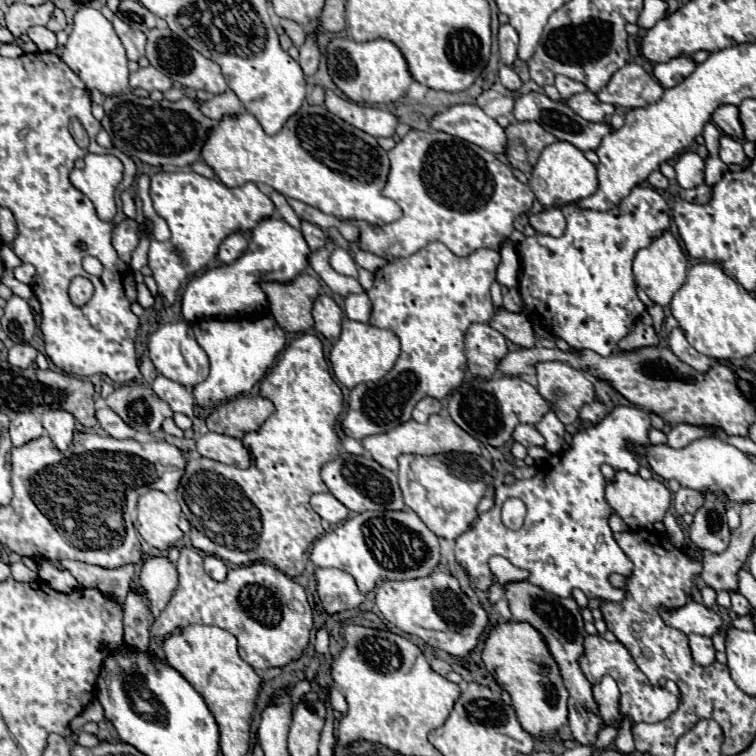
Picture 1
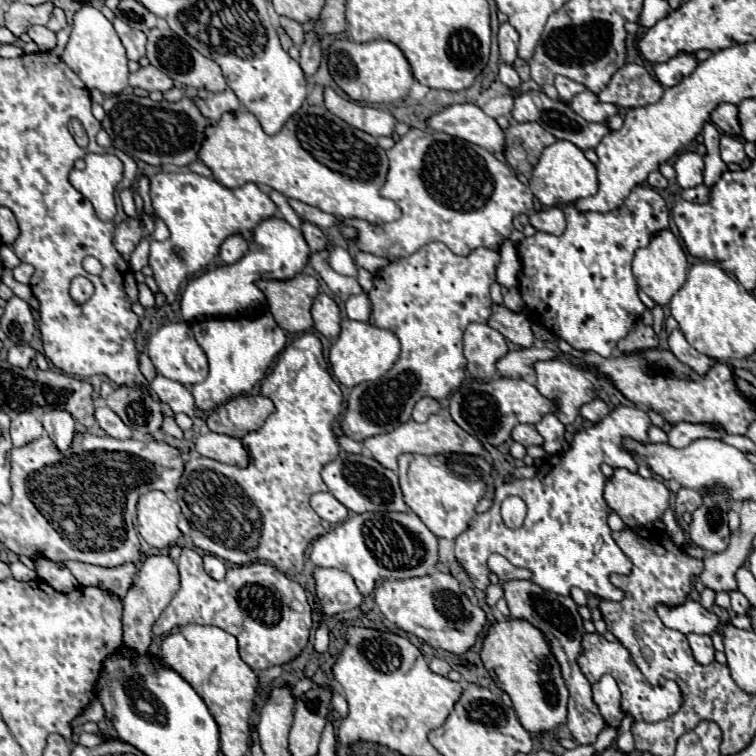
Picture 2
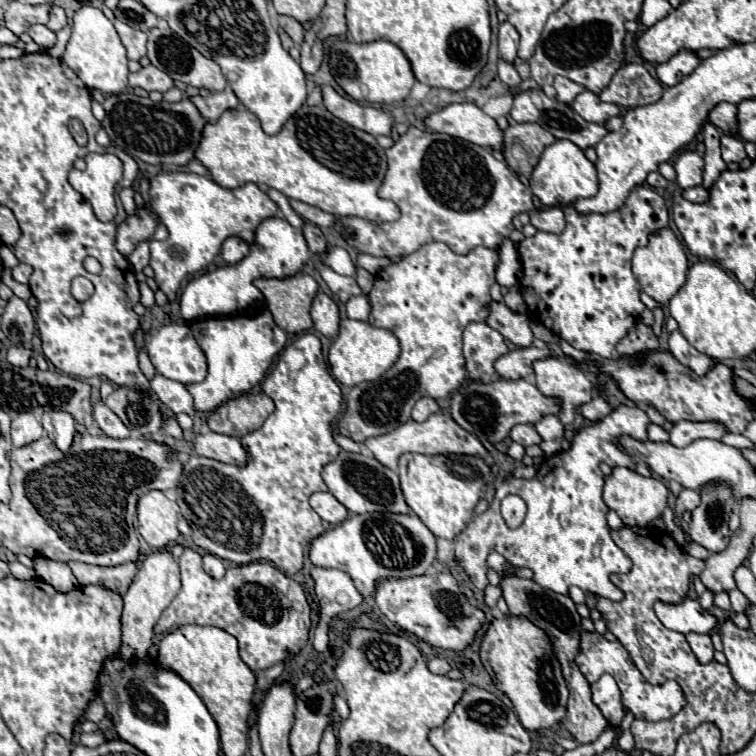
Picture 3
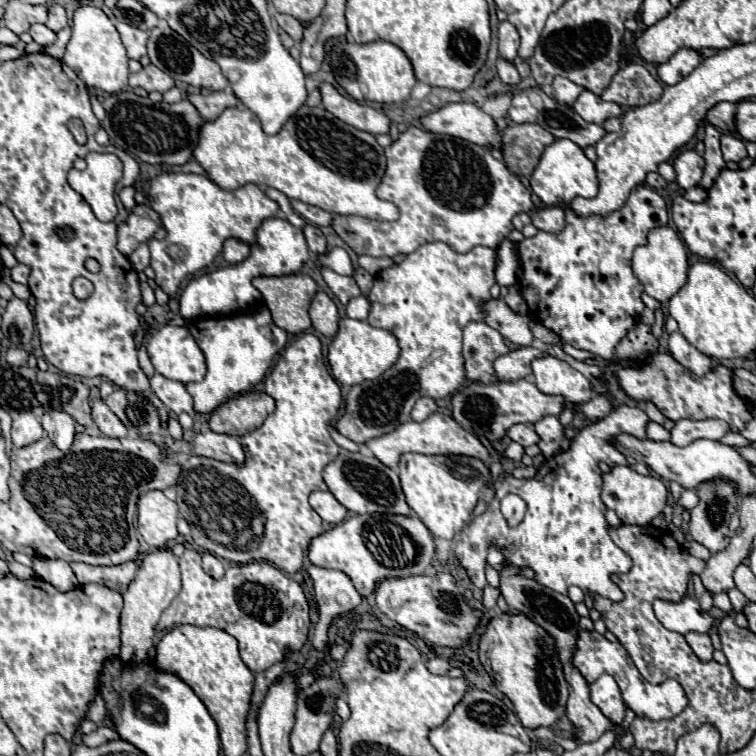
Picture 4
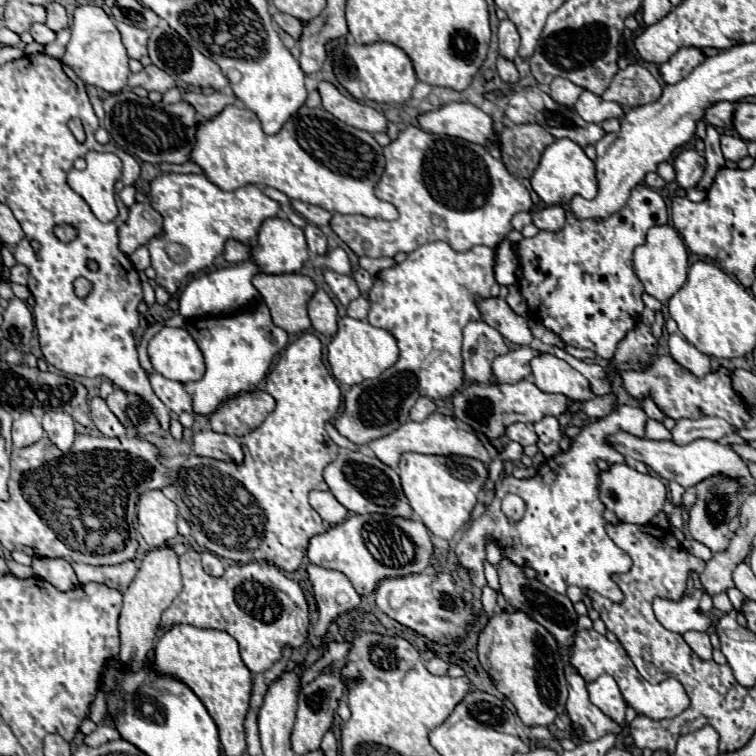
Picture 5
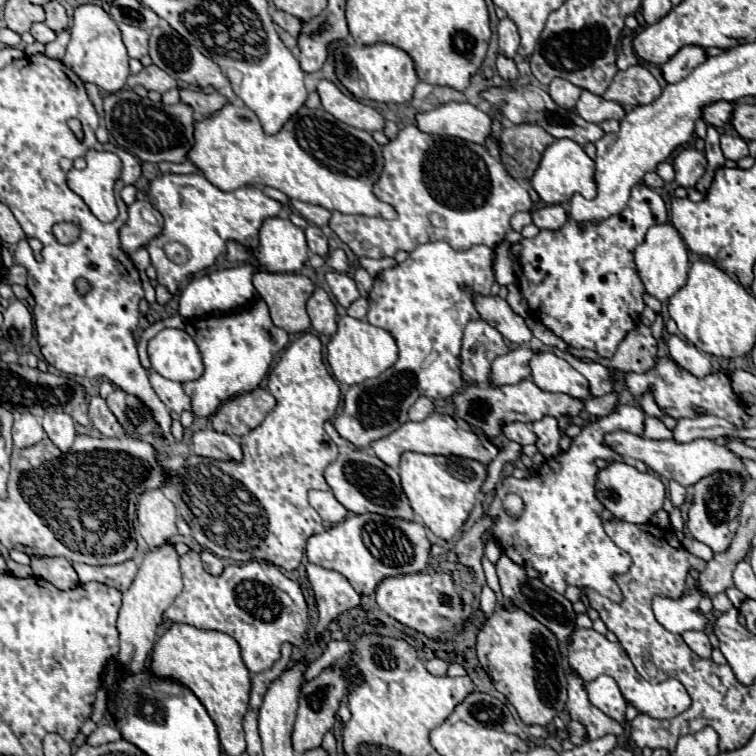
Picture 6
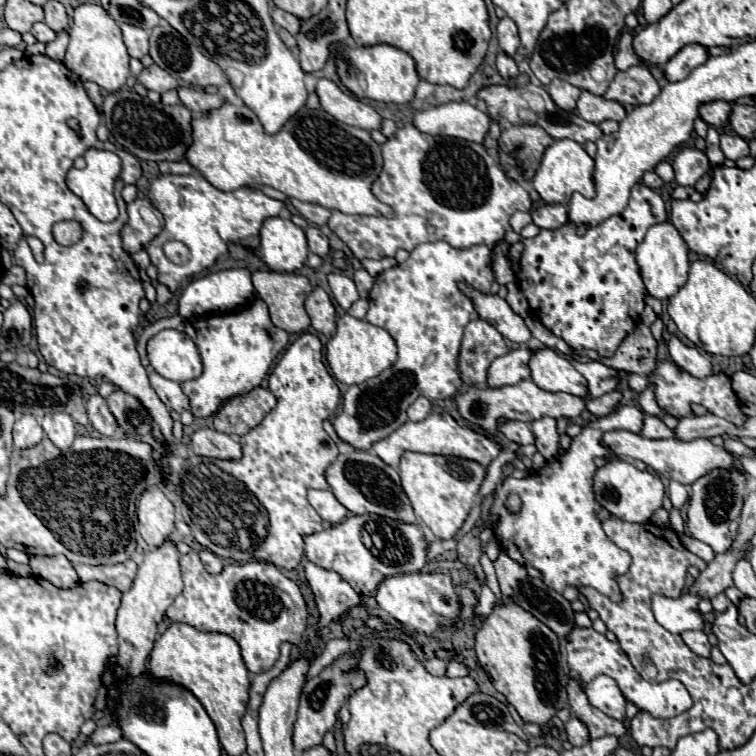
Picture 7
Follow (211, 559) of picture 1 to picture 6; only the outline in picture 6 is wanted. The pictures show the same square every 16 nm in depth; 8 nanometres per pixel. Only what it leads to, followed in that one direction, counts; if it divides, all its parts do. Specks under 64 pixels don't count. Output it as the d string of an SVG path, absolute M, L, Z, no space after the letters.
M202 550L200 552L200 558L202 558L202 562L204 562L204 568L206 568L206 572L210 572L210 574L220 574L222 570L224 570L224 562L222 562L222 558L218 558L218 556L214 556L212 552L208 552L208 550Z

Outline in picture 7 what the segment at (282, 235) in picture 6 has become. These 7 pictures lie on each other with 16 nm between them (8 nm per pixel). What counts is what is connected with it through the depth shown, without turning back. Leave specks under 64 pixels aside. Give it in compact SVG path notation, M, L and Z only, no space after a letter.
M278 216L264 220L260 240L256 254L274 272L296 272L308 258L306 234L292 220Z

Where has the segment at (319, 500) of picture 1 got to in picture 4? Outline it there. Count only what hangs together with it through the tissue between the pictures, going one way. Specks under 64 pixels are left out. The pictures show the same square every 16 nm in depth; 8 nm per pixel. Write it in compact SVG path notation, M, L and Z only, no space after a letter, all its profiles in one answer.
M312 492L310 506L320 514L322 520L330 524L340 524L348 516L348 510L332 496L332 492Z

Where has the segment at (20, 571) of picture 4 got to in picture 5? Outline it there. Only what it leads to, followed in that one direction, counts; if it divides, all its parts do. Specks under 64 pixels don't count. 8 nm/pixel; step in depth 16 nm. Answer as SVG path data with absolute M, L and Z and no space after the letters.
M8 560L8 568L10 568L10 572L12 572L16 578L30 578L30 576L34 576L30 566L22 566L22 564L14 562L14 560Z

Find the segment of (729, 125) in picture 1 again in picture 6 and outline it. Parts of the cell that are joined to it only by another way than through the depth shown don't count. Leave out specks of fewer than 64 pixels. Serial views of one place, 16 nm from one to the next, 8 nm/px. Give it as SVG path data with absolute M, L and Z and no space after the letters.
M712 102L708 104L708 108L704 108L702 120L714 128L726 128L730 124L730 114L732 114L732 104Z

